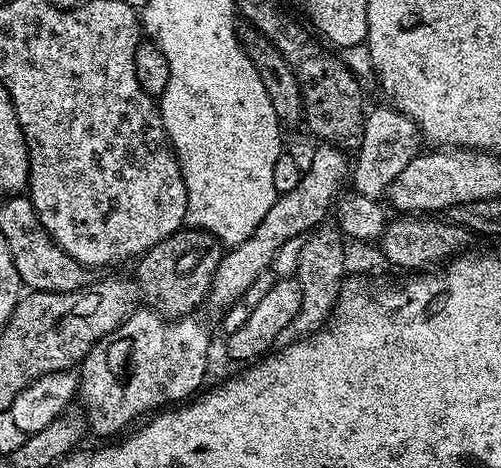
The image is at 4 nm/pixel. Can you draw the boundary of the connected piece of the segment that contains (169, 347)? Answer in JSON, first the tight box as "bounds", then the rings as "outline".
{"bounds":[79,305,209,436],"outline":[[[141,305],[130,313],[129,319],[123,321],[123,325],[107,333],[107,337],[103,337],[90,349],[79,365],[79,403],[92,434],[94,431],[97,435],[118,436],[115,434],[121,430],[124,432],[124,427],[136,415],[148,416],[164,408],[166,404],[180,404],[202,390],[201,382],[204,381],[205,370],[209,367],[209,331],[195,318],[197,317],[190,314],[181,319],[166,319],[152,307]]]}

